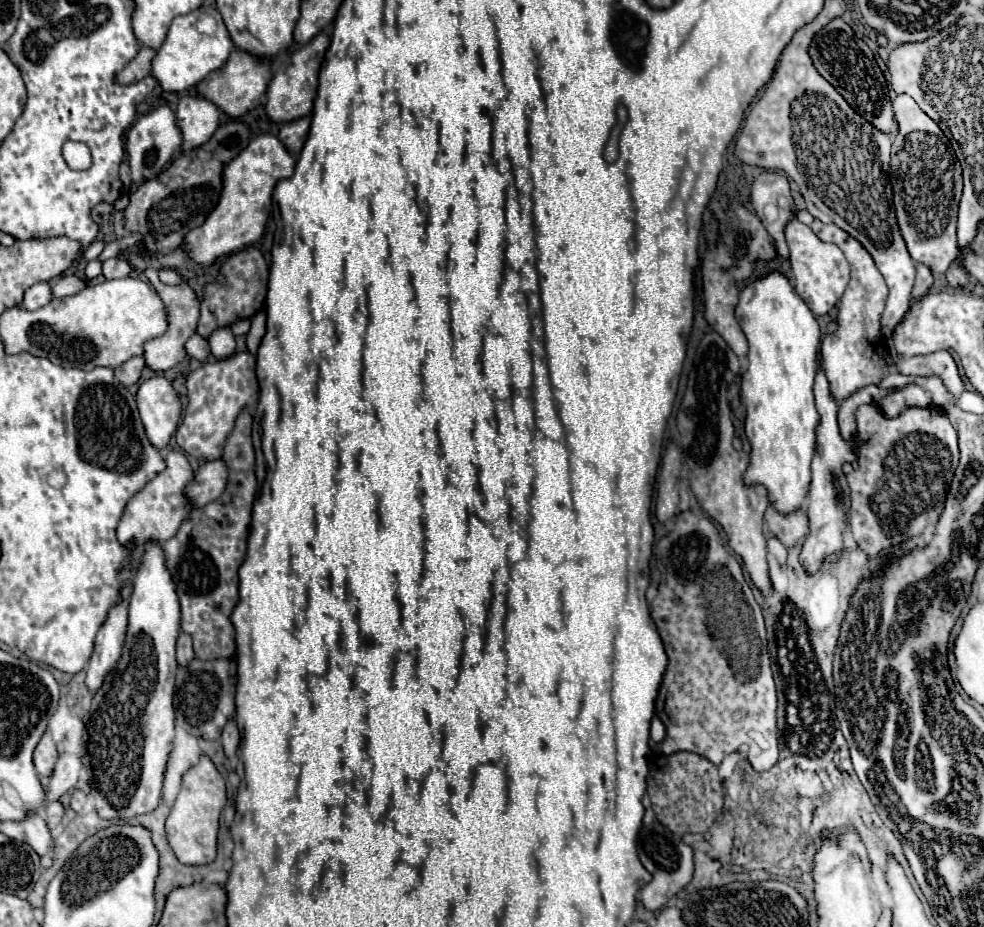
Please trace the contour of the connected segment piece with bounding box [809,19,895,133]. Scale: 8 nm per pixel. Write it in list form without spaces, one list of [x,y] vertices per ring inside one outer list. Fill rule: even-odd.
[[[833,19],[813,37],[809,45],[809,57],[815,69],[843,95],[843,99],[861,117],[871,121],[877,129],[885,133],[893,133],[895,117],[893,117],[893,107],[889,101],[889,89],[883,71],[879,69],[873,51],[865,47],[863,41],[855,41],[853,29],[843,19]]]

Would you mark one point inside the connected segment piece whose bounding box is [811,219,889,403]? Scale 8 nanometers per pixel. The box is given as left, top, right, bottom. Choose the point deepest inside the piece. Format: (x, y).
(853, 357)

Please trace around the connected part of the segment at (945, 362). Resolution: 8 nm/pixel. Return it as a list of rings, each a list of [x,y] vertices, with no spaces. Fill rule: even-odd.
[[[935,351],[929,355],[915,355],[915,357],[899,357],[895,361],[895,367],[901,375],[939,377],[953,397],[959,397],[965,391],[961,375],[949,351]]]

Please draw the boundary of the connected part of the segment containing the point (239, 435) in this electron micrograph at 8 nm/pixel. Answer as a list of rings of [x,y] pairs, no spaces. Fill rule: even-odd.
[[[243,409],[225,443],[223,459],[229,467],[229,483],[225,493],[217,501],[193,511],[191,519],[185,521],[163,545],[167,569],[173,575],[181,601],[181,629],[193,637],[193,649],[199,659],[225,659],[235,655],[235,629],[231,623],[231,613],[239,603],[237,571],[247,555],[251,509],[257,495],[251,423],[251,411]]]

